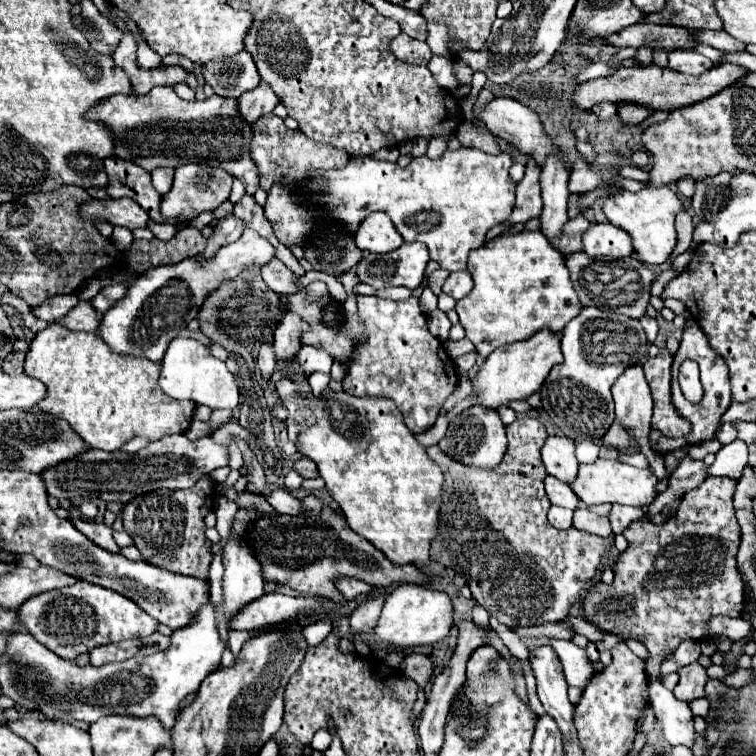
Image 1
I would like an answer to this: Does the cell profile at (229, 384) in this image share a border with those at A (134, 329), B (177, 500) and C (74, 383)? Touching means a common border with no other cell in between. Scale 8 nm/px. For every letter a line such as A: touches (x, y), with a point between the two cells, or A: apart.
A: touches (167, 347)
B: apart
C: touches (166, 393)

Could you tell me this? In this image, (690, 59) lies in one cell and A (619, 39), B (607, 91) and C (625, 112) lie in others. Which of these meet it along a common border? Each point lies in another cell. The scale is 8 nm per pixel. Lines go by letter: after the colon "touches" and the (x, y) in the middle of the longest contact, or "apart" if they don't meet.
A: touches (679, 48)
B: touches (691, 74)
C: apart

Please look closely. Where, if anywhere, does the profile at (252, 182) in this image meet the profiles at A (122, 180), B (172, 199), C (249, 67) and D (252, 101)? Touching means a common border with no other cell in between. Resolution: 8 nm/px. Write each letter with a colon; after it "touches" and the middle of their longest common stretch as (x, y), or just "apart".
A: touches (133, 162)
B: touches (189, 163)
C: touches (226, 96)
D: touches (241, 113)

